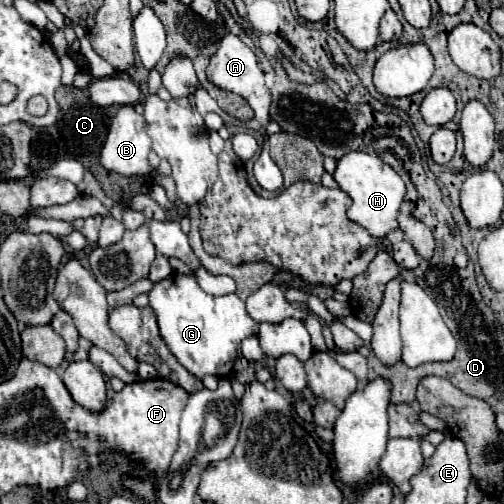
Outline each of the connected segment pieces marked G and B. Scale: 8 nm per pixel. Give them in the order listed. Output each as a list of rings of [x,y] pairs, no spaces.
[[[172,274],[166,280],[154,284],[148,296],[150,308],[158,318],[162,340],[176,360],[200,380],[208,374],[220,378],[230,376],[242,340],[258,332],[258,322],[248,316],[244,300],[240,300],[236,294],[210,296],[198,286],[192,274]]]
[[[122,106],[118,110],[118,114],[114,116],[106,142],[100,150],[100,164],[108,170],[108,172],[116,172],[122,176],[146,176],[152,174],[154,168],[148,164],[148,154],[150,154],[150,136],[144,132],[146,128],[146,120],[142,114],[138,114],[134,110],[134,106]]]

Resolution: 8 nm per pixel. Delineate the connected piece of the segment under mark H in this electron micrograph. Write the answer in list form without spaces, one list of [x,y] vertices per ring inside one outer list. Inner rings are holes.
[[[350,152],[338,160],[336,172],[332,176],[338,186],[352,198],[352,206],[348,210],[348,218],[352,222],[366,228],[374,238],[384,238],[388,232],[398,228],[396,216],[406,196],[406,186],[386,162],[366,152]]]

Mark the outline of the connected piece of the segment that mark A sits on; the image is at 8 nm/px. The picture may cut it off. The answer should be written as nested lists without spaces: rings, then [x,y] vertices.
[[[228,32],[228,34],[222,38],[216,56],[210,58],[210,64],[208,64],[208,68],[206,68],[206,76],[208,76],[208,80],[210,80],[214,86],[218,86],[218,88],[222,88],[222,90],[228,90],[228,92],[232,92],[232,94],[242,96],[242,98],[250,104],[250,108],[254,110],[254,118],[248,120],[248,122],[240,122],[240,120],[228,116],[218,104],[214,104],[214,98],[210,98],[210,94],[208,94],[206,90],[196,90],[196,92],[190,96],[190,100],[192,100],[194,106],[196,106],[196,110],[198,110],[202,116],[204,116],[206,112],[216,112],[216,114],[222,116],[224,124],[236,124],[236,126],[252,128],[252,130],[258,130],[258,132],[262,132],[262,134],[266,136],[266,126],[268,126],[268,122],[270,122],[270,116],[268,116],[270,90],[268,90],[268,86],[266,86],[266,82],[264,82],[264,72],[258,68],[258,58],[256,58],[256,54],[254,54],[236,34],[230,34],[230,32]]]

